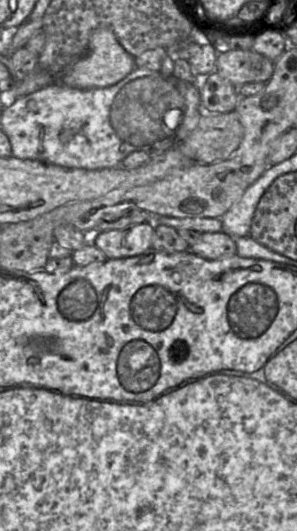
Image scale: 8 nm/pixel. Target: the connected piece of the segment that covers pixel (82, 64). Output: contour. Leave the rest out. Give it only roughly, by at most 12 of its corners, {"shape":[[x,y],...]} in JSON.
{"shape":[[110,28],[55,83],[77,89],[117,84],[136,68]]}

